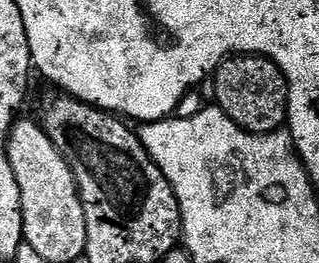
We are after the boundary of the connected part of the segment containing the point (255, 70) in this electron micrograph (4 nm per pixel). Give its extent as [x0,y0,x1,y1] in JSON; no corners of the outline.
[211,54,289,134]

